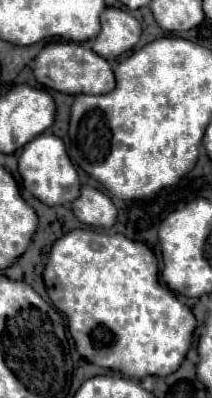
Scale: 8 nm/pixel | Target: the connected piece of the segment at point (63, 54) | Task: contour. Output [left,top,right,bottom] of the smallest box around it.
[34,41,114,95]

